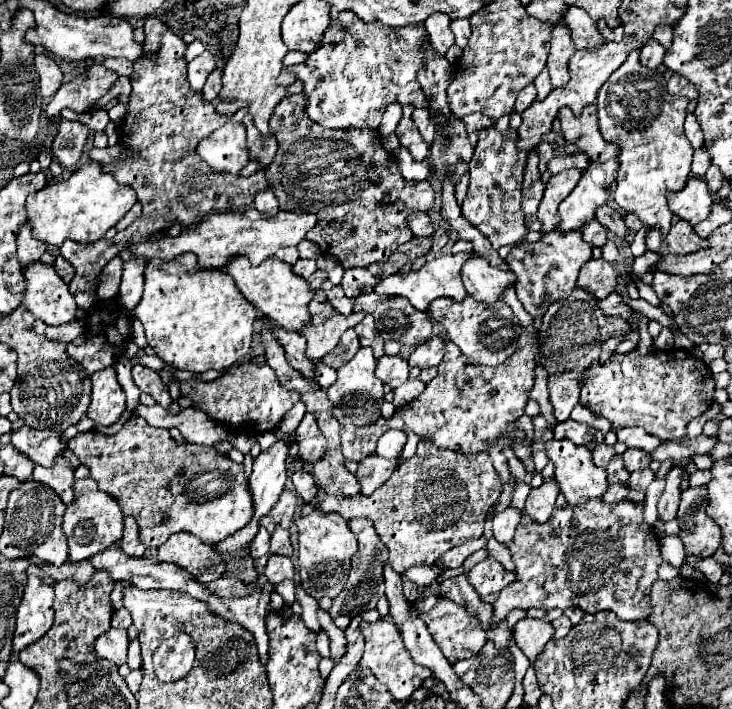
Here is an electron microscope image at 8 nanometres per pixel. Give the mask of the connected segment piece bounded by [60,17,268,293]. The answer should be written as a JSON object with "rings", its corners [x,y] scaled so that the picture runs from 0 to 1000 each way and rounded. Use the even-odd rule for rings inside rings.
{"rings":[[[202,24],[197,32],[197,47],[199,47],[199,58],[197,58],[197,80],[191,80],[191,86],[183,89],[183,103],[178,109],[180,114],[180,134],[175,142],[175,159],[164,176],[164,190],[167,190],[167,202],[172,207],[180,207],[191,216],[189,227],[172,227],[172,230],[158,230],[158,233],[145,233],[142,241],[153,244],[164,261],[178,261],[186,275],[189,283],[194,286],[194,306],[178,317],[172,326],[160,327],[156,337],[137,337],[131,343],[115,346],[115,343],[101,343],[101,340],[87,340],[82,346],[82,360],[96,368],[104,379],[101,396],[96,399],[96,410],[126,410],[131,408],[131,388],[137,388],[137,382],[145,377],[145,371],[158,362],[167,351],[172,351],[180,343],[191,343],[199,340],[208,329],[221,329],[230,326],[235,320],[235,315],[246,315],[249,323],[265,320],[270,317],[281,303],[287,300],[306,300],[306,298],[317,298],[317,295],[328,295],[328,292],[339,292],[344,289],[350,272],[366,267],[366,255],[361,250],[361,241],[350,241],[342,250],[325,250],[325,247],[301,247],[292,244],[270,219],[268,219],[268,205],[287,190],[292,182],[298,182],[301,176],[306,176],[311,171],[309,162],[298,162],[295,154],[276,142],[273,131],[260,128],[257,114],[254,114],[254,89],[249,83],[251,72],[254,72],[254,61],[240,52],[221,30]]]}

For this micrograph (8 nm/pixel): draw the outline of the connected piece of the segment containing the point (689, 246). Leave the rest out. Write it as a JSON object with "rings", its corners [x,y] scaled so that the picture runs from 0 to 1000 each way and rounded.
{"rings":[[[929,309],[926,315],[918,317],[918,323],[910,334],[904,334],[902,323],[896,323],[896,320],[888,323],[883,329],[883,348],[893,357],[902,357],[902,360],[913,360],[913,357],[940,360],[940,357],[967,348],[967,340],[954,334],[940,312]]]}

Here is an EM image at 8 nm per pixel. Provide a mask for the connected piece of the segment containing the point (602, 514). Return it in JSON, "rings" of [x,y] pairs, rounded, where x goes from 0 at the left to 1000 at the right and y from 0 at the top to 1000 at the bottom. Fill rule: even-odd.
{"rings":[[[792,704],[787,715],[768,715],[754,724],[754,732],[746,738],[730,738],[727,732],[713,729],[713,738],[705,746],[699,763],[691,766],[697,774],[699,791],[705,797],[705,819],[689,834],[683,834],[675,848],[675,876],[686,876],[694,862],[702,856],[724,859],[738,856],[743,862],[751,859],[776,859],[795,856],[798,865],[817,865],[822,859],[839,862],[847,873],[883,873],[888,867],[885,834],[891,822],[899,817],[899,797],[904,794],[902,769],[893,752],[888,752],[883,738],[877,735],[877,709],[847,707],[847,709],[822,709],[820,704]]]}

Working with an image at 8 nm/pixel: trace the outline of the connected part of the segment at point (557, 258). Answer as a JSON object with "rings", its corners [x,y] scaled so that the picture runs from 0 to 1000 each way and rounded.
{"rings":[[[754,323],[751,329],[743,329],[743,334],[732,343],[716,340],[710,348],[702,348],[689,368],[705,385],[702,405],[710,427],[730,450],[738,450],[754,425],[779,416],[779,410],[787,405],[792,377],[806,362],[809,362],[809,348],[795,337],[792,326],[765,329]]]}

